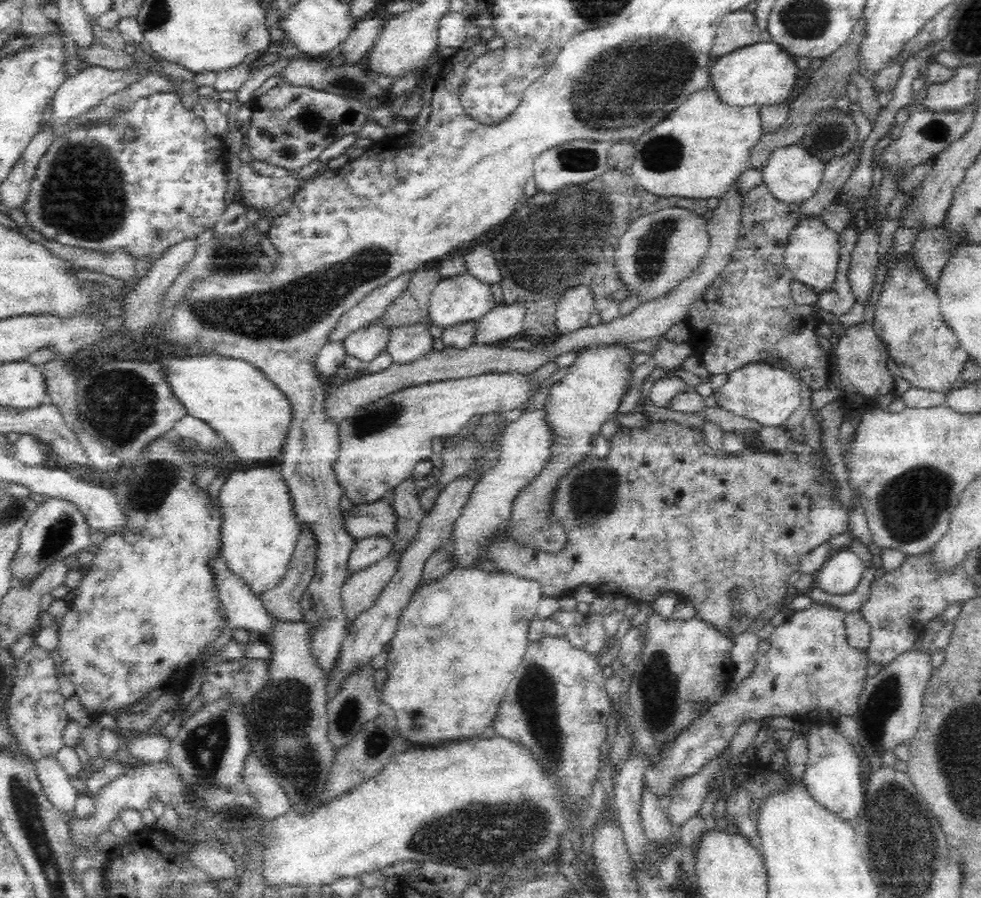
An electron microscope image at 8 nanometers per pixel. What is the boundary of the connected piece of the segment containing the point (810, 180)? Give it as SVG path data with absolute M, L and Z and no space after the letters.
M798 145L778 147L768 155L766 164L760 171L760 180L778 202L798 205L816 190L818 180L822 176L822 168L822 163L814 161L814 158L802 151L802 147Z

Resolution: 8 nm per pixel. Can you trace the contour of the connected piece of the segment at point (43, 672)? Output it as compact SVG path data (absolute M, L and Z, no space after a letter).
M32 644L24 657L16 662L16 686L11 698L11 727L18 733L21 742L33 758L51 752L56 754L62 746L62 730L68 717L64 710L65 698L60 694L55 662L50 658L51 650L38 649Z

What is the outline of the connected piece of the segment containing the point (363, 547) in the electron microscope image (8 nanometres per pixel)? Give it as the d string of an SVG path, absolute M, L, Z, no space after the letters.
M366 537L353 541L350 552L346 556L348 573L354 574L374 566L379 560L384 559L390 550L390 540L387 537Z

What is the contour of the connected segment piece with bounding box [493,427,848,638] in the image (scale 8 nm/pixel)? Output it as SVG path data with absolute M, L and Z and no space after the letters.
M619 428L618 432L612 437L611 448L607 459L598 459L581 464L575 471L572 471L563 483L559 484L559 501L555 508L555 514L563 518L567 538L558 550L554 552L536 551L522 548L509 548L504 545L503 538L499 540L493 560L498 568L510 575L518 578L536 580L541 584L541 591L544 595L555 597L559 593L578 587L581 584L608 584L613 582L627 595L635 597L641 601L654 598L669 592L677 592L685 599L689 599L695 605L698 617L714 625L726 636L736 638L742 634L744 626L750 622L756 614L760 613L766 604L778 600L786 588L788 575L798 571L799 559L802 555L813 551L816 547L826 544L831 538L846 530L848 524L848 514L838 503L830 501L831 489L822 476L819 465L816 463L815 455L810 447L801 440L797 441L796 448L801 448L799 456L793 458L790 452L793 448L788 447L782 452L763 452L757 449L740 450L735 455L728 457L720 451L713 451L702 439L702 433L686 433L680 443L674 441L674 437L662 433L661 430L645 432L638 428Z

